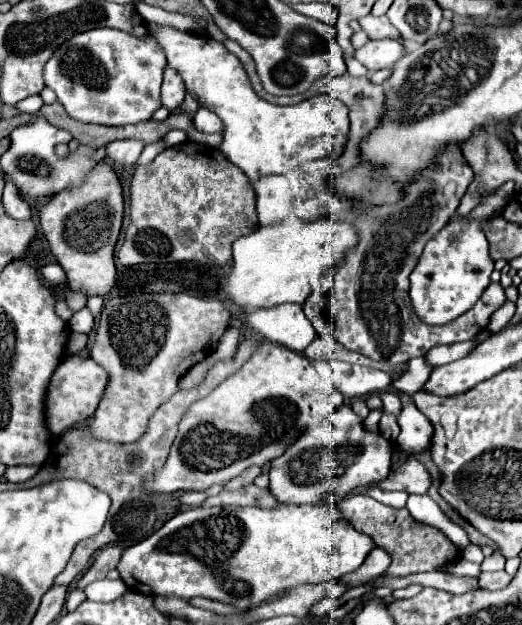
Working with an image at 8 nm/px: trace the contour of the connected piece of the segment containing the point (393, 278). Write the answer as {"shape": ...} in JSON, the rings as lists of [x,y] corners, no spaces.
{"shape":[[[327,74],[317,78],[305,94],[291,96],[291,104],[297,104],[299,100],[311,98],[315,94],[329,94],[349,108],[351,130],[345,152],[339,158],[309,160],[307,164],[295,166],[291,170],[277,172],[277,176],[285,176],[289,182],[293,206],[290,220],[295,220],[295,215],[307,222],[319,218],[341,220],[353,224],[359,232],[357,248],[353,248],[353,252],[345,252],[345,260],[339,264],[335,286],[327,294],[327,320],[333,328],[335,340],[347,350],[361,352],[373,360],[377,360],[379,348],[377,362],[387,362],[393,366],[425,356],[439,344],[455,344],[475,338],[481,330],[487,328],[491,314],[505,302],[501,284],[489,284],[489,300],[485,288],[481,300],[477,300],[473,308],[445,326],[429,326],[421,322],[409,300],[409,274],[417,266],[425,244],[451,220],[467,186],[473,182],[473,170],[463,158],[461,148],[457,144],[449,144],[449,148],[443,148],[433,158],[433,166],[421,170],[419,176],[403,188],[401,202],[381,206],[361,202],[353,196],[347,196],[345,192],[339,192],[333,186],[333,180],[363,162],[361,142],[369,132],[373,132],[373,128],[381,126],[381,116],[385,114],[385,88],[373,84],[369,76],[353,78],[349,74]]]}

